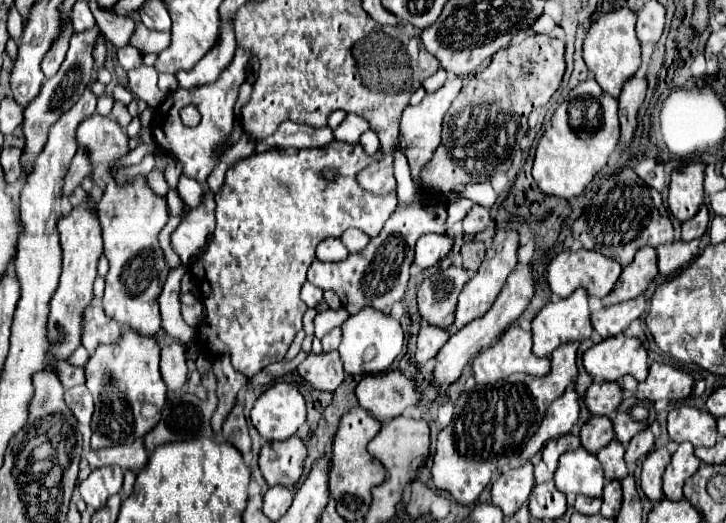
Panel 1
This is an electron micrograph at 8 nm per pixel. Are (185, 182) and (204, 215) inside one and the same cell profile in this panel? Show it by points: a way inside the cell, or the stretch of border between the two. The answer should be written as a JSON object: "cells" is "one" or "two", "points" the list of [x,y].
{"cells":"two","points":[[188,210],[197,209],[203,203],[204,193],[206,189]]}

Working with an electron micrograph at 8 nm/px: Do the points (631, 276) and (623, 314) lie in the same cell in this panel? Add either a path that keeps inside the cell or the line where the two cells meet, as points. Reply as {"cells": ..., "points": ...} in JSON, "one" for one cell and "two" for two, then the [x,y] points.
{"cells":"two","points":[[604,307],[618,306],[620,303],[628,302],[630,301],[630,299],[635,299],[636,297],[639,297],[640,295],[644,294]]}

